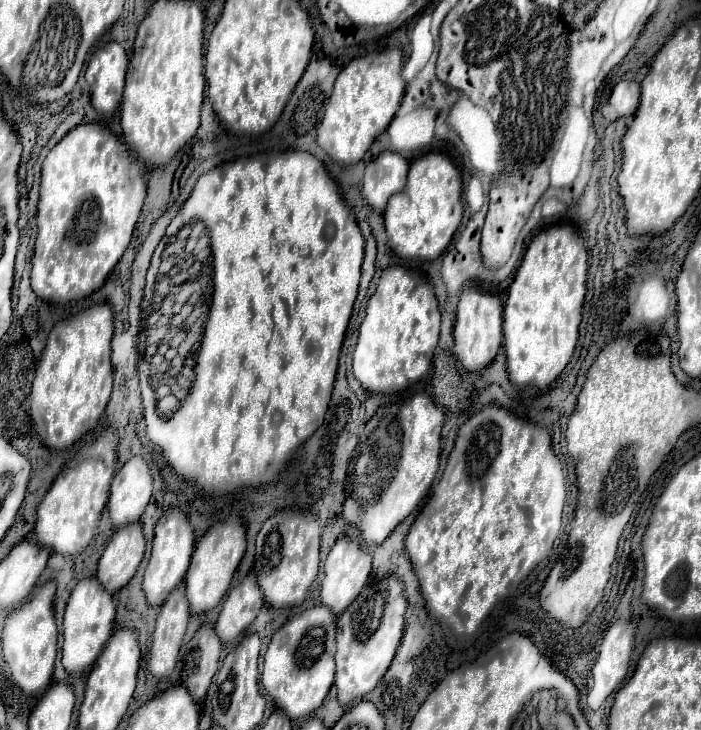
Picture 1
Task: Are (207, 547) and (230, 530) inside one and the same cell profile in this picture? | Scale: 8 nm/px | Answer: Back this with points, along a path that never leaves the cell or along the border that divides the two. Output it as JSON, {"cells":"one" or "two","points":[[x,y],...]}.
{"cells":"one","points":[[217,536]]}

